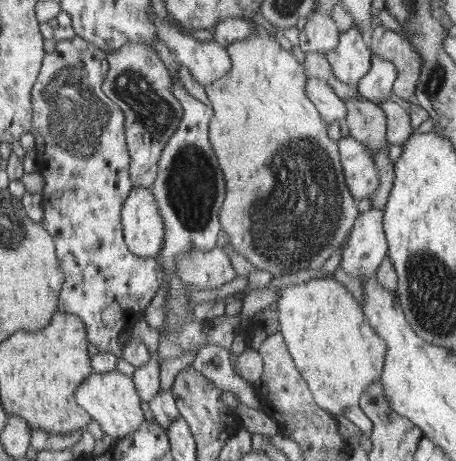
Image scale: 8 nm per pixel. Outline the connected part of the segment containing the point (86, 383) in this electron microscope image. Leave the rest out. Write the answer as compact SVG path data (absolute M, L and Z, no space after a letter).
M116 369L84 379L76 392L76 403L93 417L93 421L97 421L103 434L115 439L133 434L145 421L133 379Z

